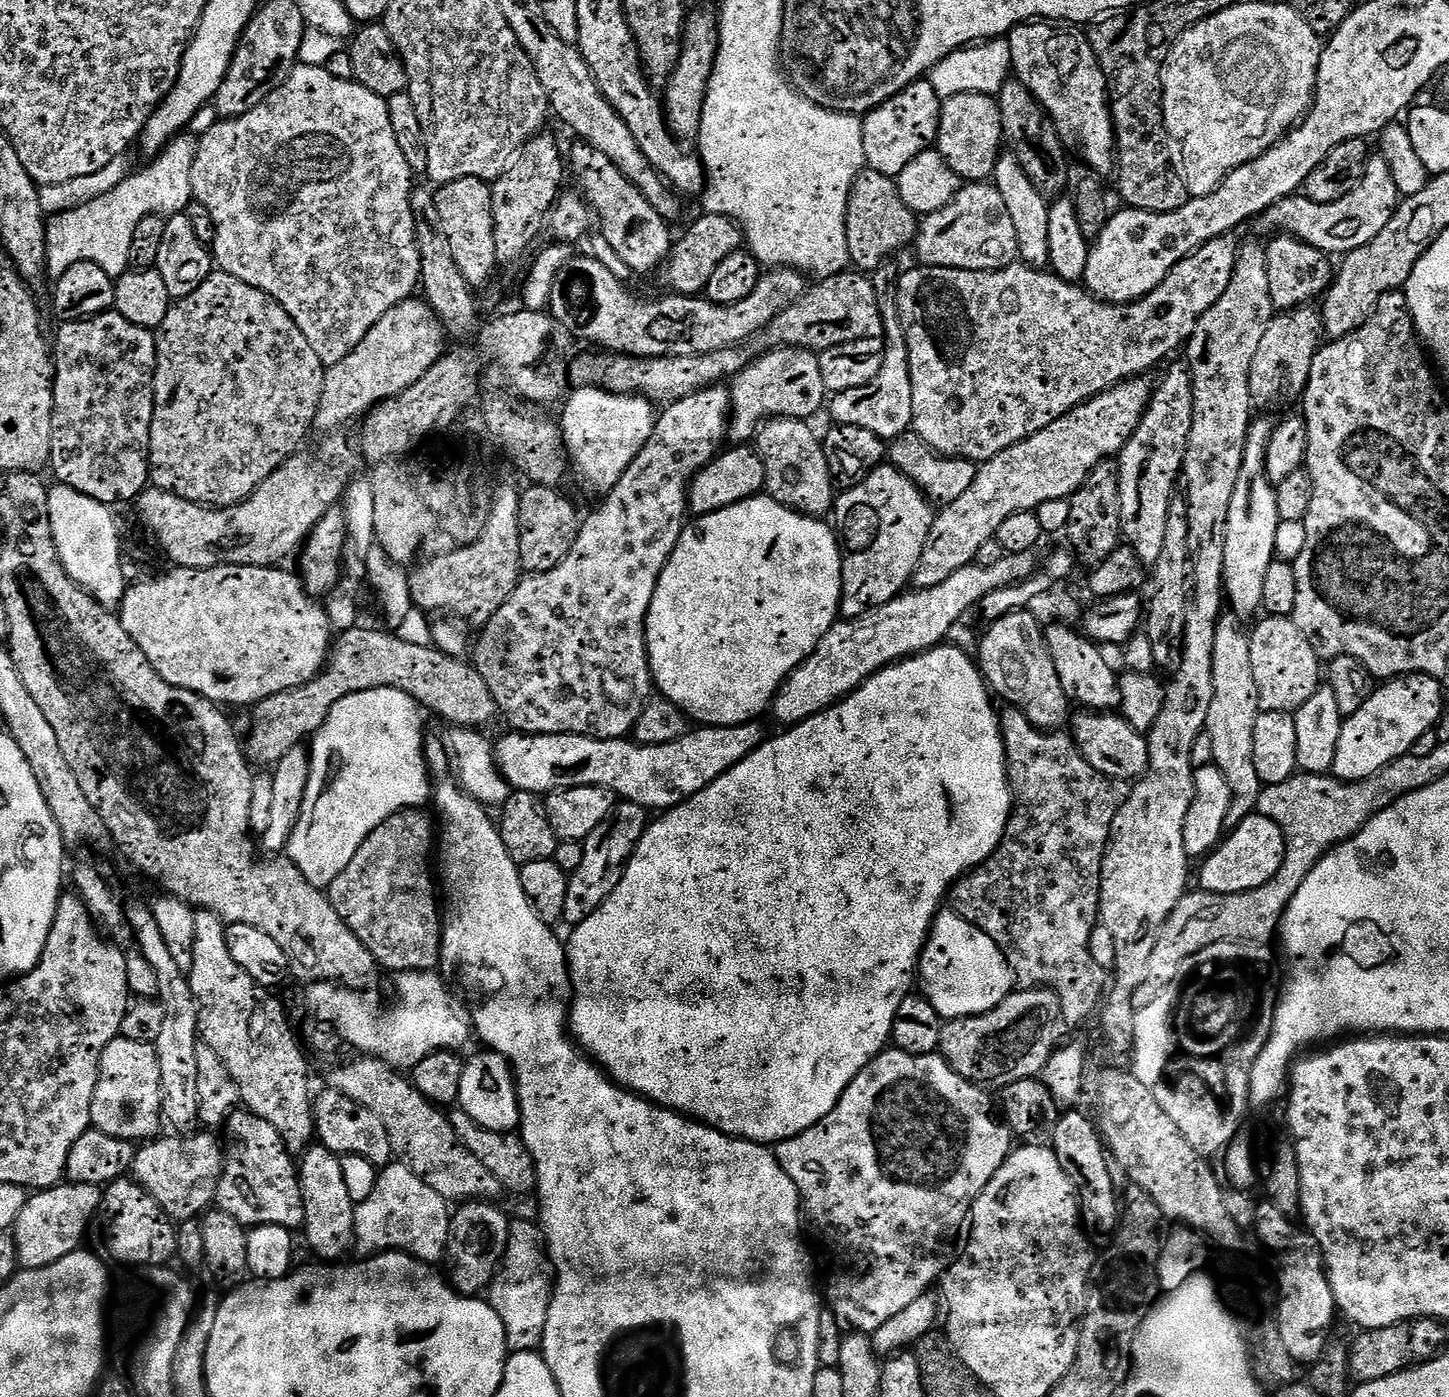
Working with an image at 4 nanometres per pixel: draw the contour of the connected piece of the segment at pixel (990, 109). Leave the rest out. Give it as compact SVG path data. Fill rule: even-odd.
M986 92L954 94L941 103L940 125L934 148L961 181L987 181L1004 147L1000 101L995 95Z

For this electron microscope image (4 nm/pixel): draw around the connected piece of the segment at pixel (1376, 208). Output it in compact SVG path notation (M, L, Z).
M1376 154L1369 159L1360 184L1354 186L1354 190L1350 190L1346 198L1338 198L1338 202L1319 204L1303 194L1287 196L1255 217L1254 225L1256 224L1264 238L1272 238L1277 234L1292 236L1314 246L1314 250L1329 257L1340 258L1358 250L1358 246L1366 246L1366 242L1382 234L1382 226L1390 222L1396 212L1397 203L1398 193L1394 178L1390 178L1390 170L1384 159Z

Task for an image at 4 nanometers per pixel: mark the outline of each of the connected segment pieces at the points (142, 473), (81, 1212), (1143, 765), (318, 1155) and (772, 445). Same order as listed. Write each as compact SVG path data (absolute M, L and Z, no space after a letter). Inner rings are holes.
M115 310L89 316L87 320L65 320L54 336L52 393L52 441L50 472L67 488L86 494L109 506L135 501L150 484L150 426L154 418L156 338L149 329L126 322Z
M61 1182L54 1188L45 1188L43 1190L37 1191L35 1194L29 1195L26 1206L22 1206L22 1214L18 1214L16 1223L14 1225L14 1239L16 1242L16 1259L18 1261L19 1267L21 1269L27 1270L30 1268L48 1268L54 1262L58 1262L62 1258L66 1258L71 1252L77 1251L81 1247L80 1244L84 1240L84 1235L88 1232L88 1227L92 1224L92 1219L97 1219L98 1213L102 1208L102 1188L98 1184L74 1184L71 1182Z
M1080 710L1077 713L1070 720L1076 747L1099 773L1110 780L1122 779L1129 782L1143 776L1149 766L1148 742L1143 733L1135 731L1134 726L1130 726L1130 722L1126 722L1119 714L1095 710Z
M312 1146L299 1157L300 1193L304 1199L302 1233L308 1244L324 1262L336 1262L353 1251L355 1238L355 1208L342 1178L340 1157L323 1146Z
M785 416L769 419L760 425L754 437L754 447L762 458L762 466L766 466L764 487L767 495L804 516L824 518L827 512L829 515L833 511L838 492L830 474L830 466L826 466L821 437L812 433L810 425Z

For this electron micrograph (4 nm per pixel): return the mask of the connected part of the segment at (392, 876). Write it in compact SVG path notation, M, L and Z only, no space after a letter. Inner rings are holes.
M407 808L404 812L391 816L362 846L358 846L358 854L350 858L350 866L334 878L334 882L326 889L328 900L338 910L338 918L354 930L358 942L374 954L381 969L402 972L431 972L440 962L440 933L442 931L442 908L436 905L438 888L432 885L434 880L434 828L427 811Z

